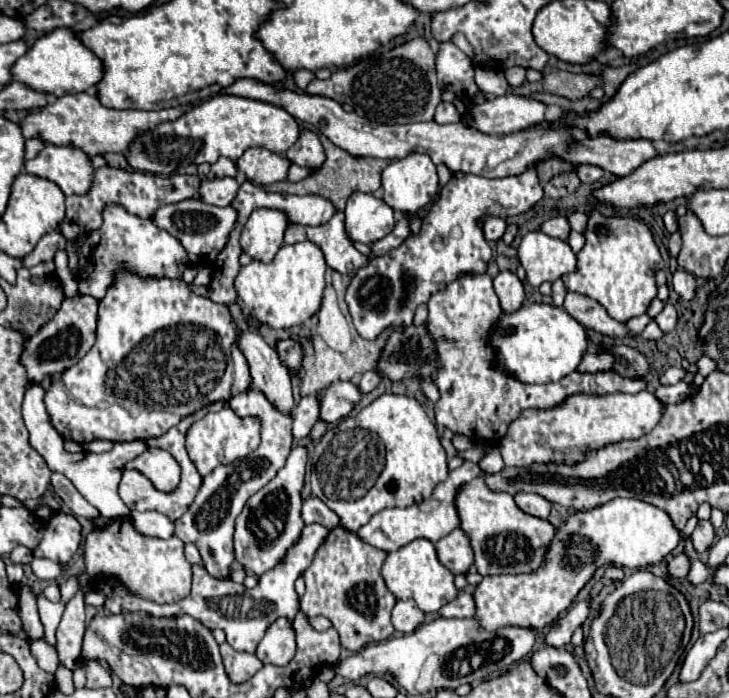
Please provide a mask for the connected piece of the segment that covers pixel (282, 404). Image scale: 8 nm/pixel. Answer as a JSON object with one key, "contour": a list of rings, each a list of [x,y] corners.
{"contour":[[[245,330],[237,334],[237,346],[249,362],[251,378],[257,390],[261,390],[277,410],[289,414],[295,406],[291,396],[289,370],[283,366],[279,354],[263,340],[261,334]]]}

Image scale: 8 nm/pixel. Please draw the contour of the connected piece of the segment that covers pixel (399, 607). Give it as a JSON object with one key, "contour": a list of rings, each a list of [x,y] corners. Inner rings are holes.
{"contour":[[[399,600],[393,608],[393,626],[401,634],[411,634],[425,620],[425,614],[411,600]]]}

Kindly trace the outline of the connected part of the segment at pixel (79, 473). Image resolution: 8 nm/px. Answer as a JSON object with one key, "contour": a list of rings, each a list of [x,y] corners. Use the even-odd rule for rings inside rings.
{"contour":[[[33,384],[29,386],[27,394],[25,394],[25,400],[23,400],[23,420],[25,420],[25,426],[29,430],[29,440],[31,440],[31,446],[43,456],[43,460],[47,462],[47,466],[53,470],[53,472],[61,472],[65,474],[73,484],[75,488],[101,512],[101,516],[105,518],[119,518],[119,516],[129,516],[131,510],[127,510],[127,506],[123,504],[123,500],[119,498],[118,485],[121,480],[121,472],[125,468],[125,464],[129,460],[133,460],[135,456],[143,454],[147,450],[147,444],[143,440],[135,440],[135,442],[117,442],[113,446],[111,452],[103,452],[103,454],[91,454],[91,452],[79,452],[79,454],[69,454],[65,448],[63,448],[63,438],[59,436],[59,432],[53,428],[53,426],[47,426],[49,422],[49,416],[47,416],[47,410],[45,410],[45,404],[43,404],[43,394],[45,390],[39,386],[39,384]]]}

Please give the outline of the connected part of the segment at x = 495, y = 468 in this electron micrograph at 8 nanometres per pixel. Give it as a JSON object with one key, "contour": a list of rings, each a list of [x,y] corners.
{"contour":[[[493,450],[491,454],[483,456],[479,460],[479,468],[485,472],[485,474],[497,474],[503,470],[503,458],[499,454],[499,450]]]}

